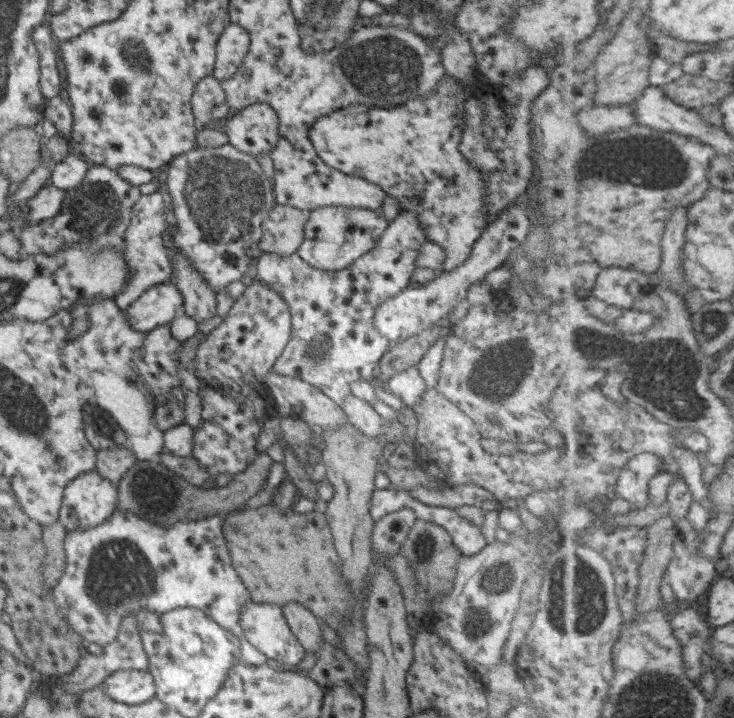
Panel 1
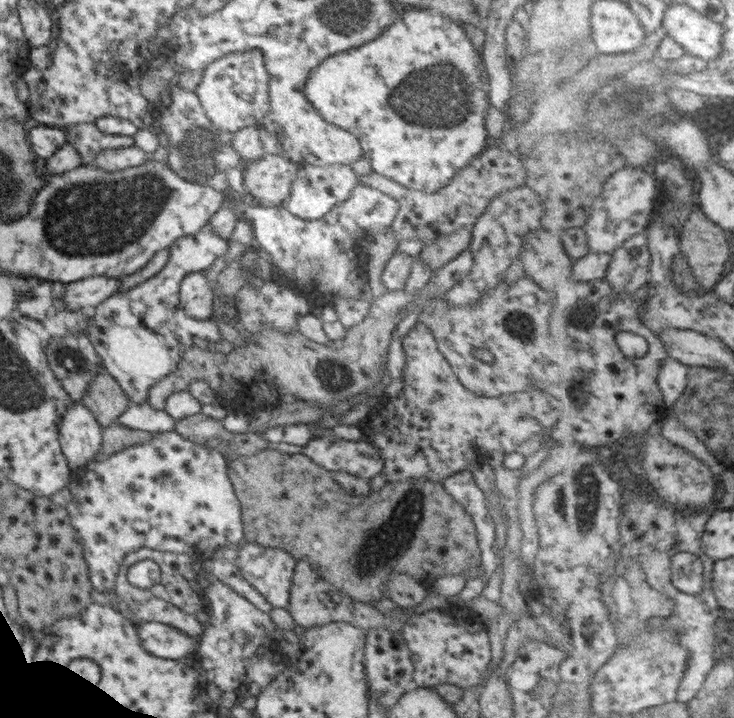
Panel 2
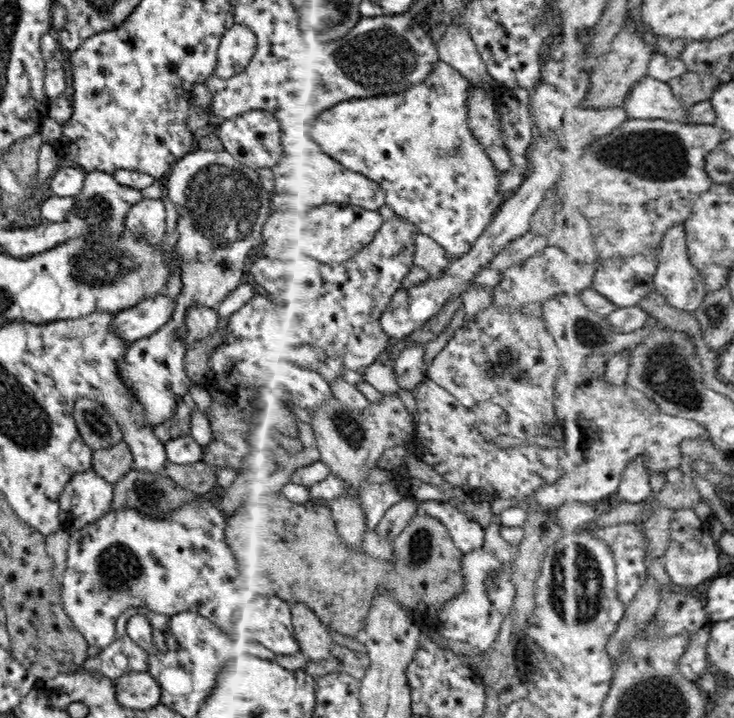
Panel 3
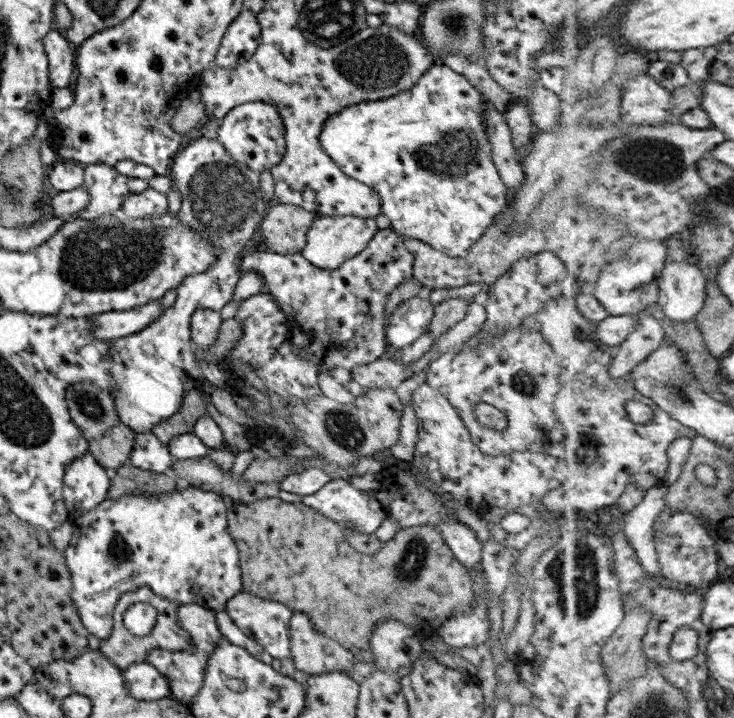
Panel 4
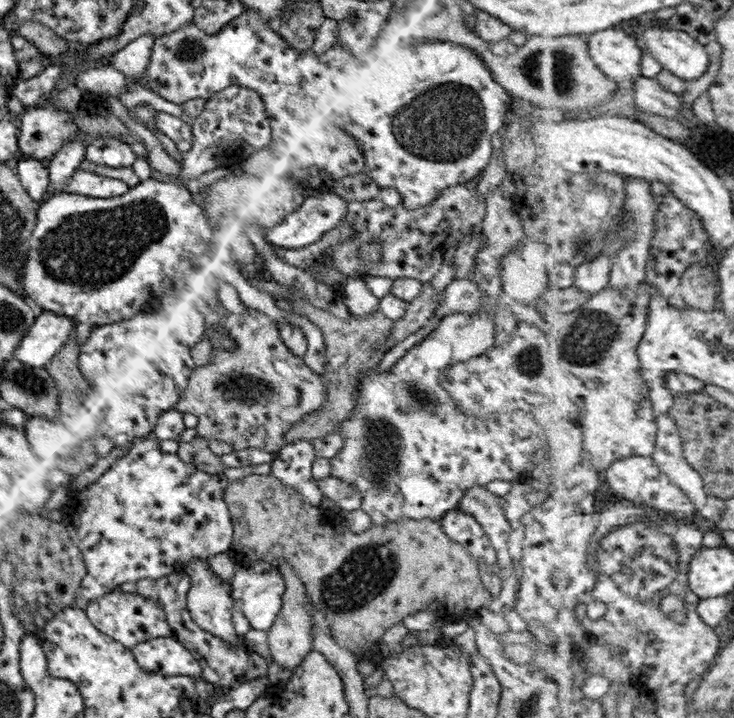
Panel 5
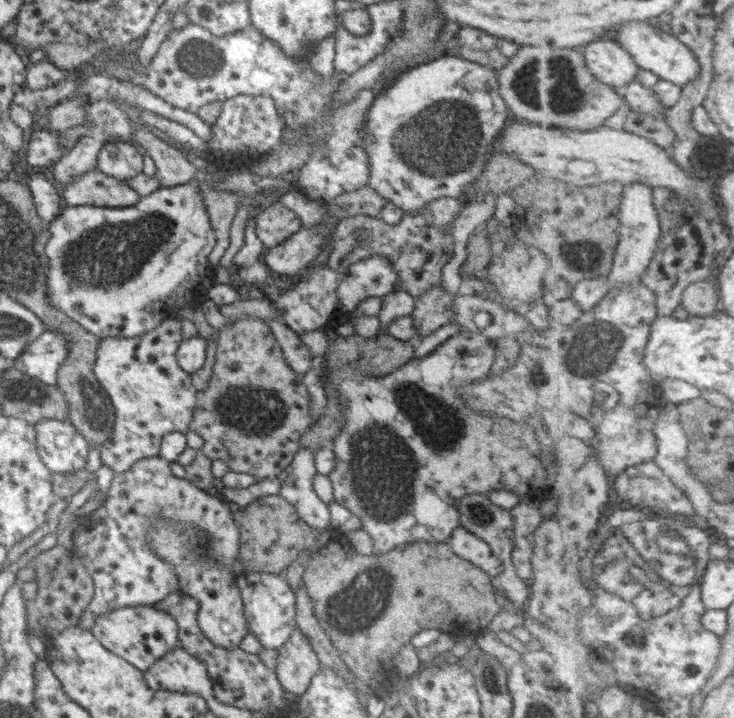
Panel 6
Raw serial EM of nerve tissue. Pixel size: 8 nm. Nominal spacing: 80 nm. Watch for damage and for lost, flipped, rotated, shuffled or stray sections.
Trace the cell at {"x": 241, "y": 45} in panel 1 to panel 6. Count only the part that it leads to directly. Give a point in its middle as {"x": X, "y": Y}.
{"x": 219, "y": 19}

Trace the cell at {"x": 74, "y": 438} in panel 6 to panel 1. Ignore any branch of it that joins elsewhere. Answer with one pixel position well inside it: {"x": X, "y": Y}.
{"x": 87, "y": 501}

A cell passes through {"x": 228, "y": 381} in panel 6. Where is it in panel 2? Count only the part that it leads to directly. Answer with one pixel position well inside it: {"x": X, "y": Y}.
{"x": 279, "y": 369}

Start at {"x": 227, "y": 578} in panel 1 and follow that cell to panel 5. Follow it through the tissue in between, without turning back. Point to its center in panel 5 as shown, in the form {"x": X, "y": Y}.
{"x": 150, "y": 513}

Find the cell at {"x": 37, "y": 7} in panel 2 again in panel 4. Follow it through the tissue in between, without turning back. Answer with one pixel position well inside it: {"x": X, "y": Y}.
{"x": 56, "y": 47}

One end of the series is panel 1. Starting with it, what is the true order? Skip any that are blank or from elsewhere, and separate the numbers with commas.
1, 3, 4, 2, 5, 6

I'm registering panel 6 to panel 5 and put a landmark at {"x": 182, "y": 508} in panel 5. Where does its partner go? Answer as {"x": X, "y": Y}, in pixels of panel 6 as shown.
{"x": 189, "y": 530}

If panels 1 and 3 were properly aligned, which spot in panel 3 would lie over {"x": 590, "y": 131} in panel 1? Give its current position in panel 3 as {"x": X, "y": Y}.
{"x": 590, "y": 125}

